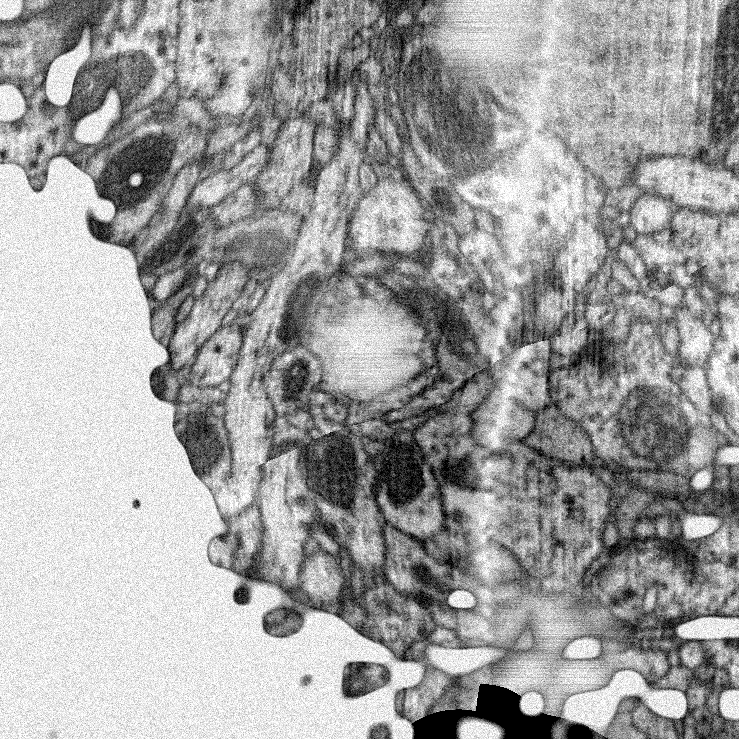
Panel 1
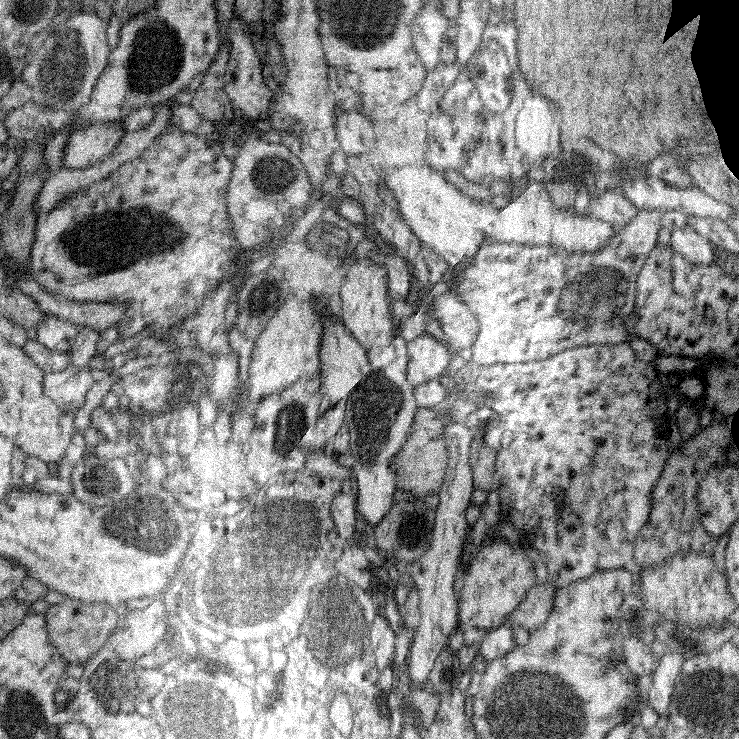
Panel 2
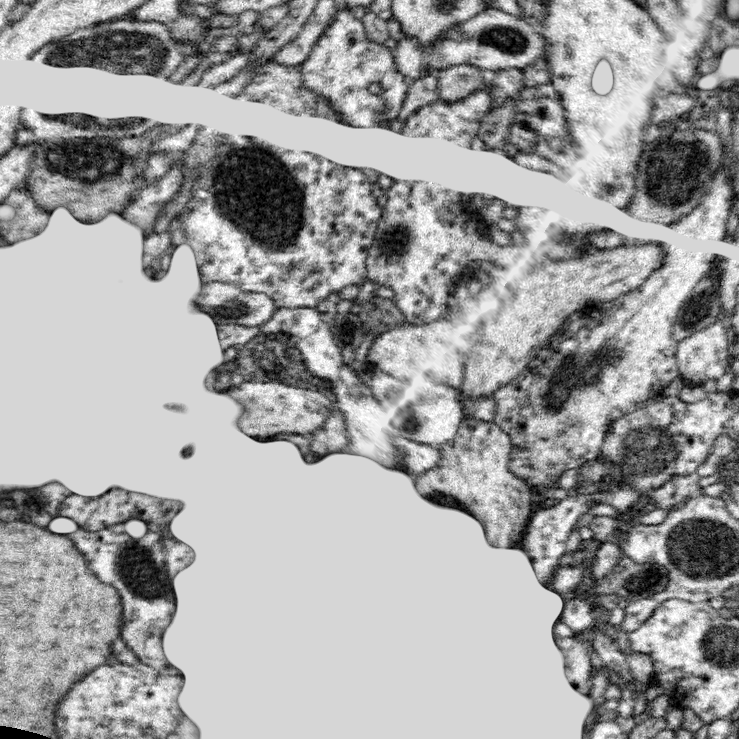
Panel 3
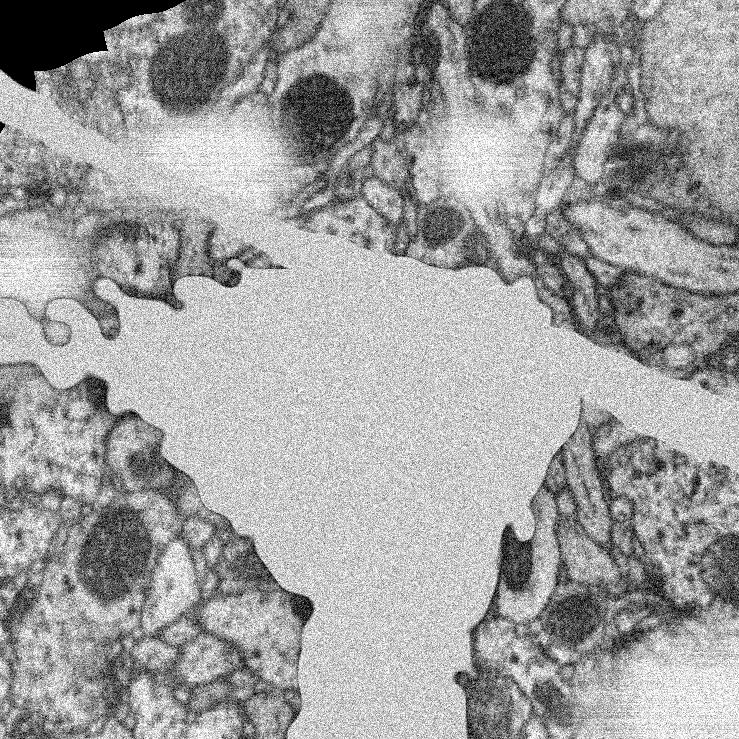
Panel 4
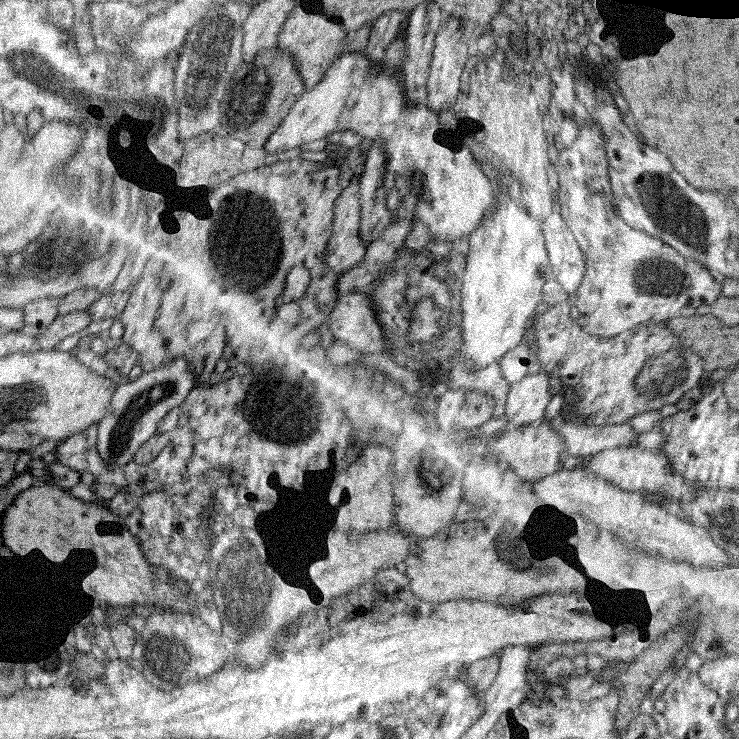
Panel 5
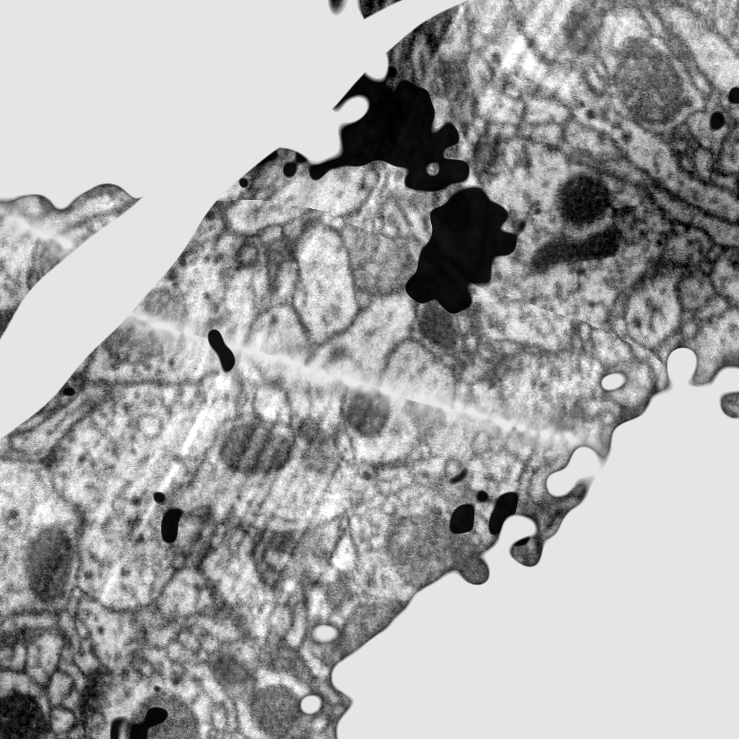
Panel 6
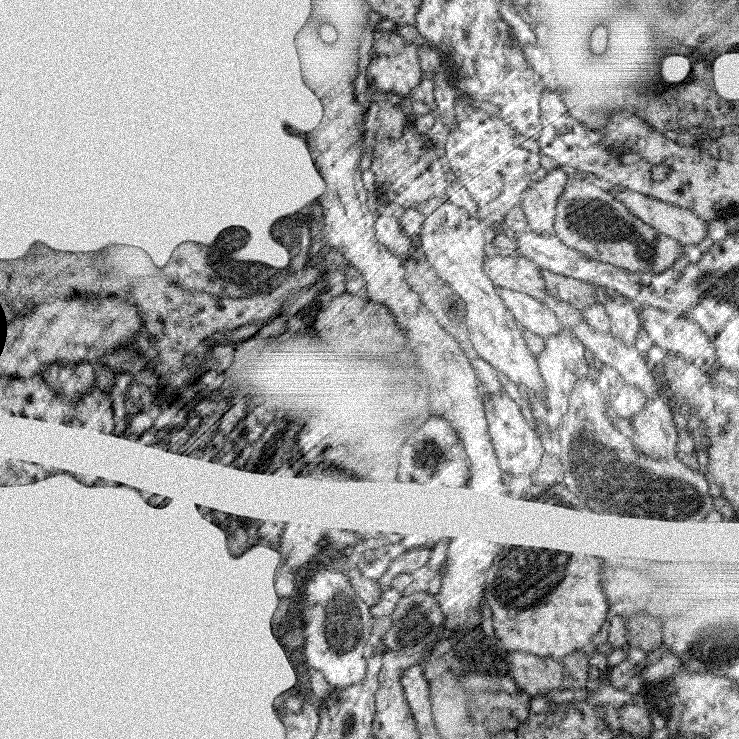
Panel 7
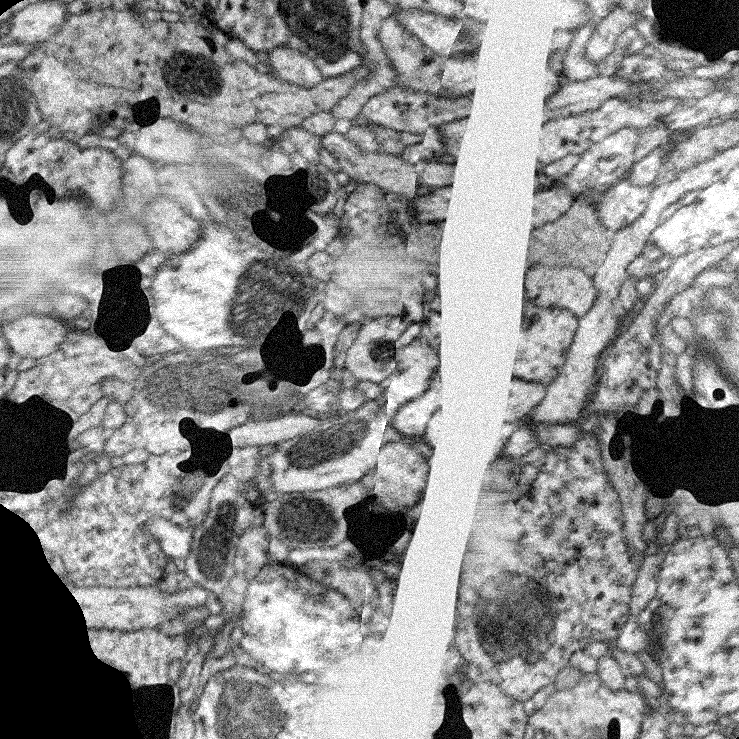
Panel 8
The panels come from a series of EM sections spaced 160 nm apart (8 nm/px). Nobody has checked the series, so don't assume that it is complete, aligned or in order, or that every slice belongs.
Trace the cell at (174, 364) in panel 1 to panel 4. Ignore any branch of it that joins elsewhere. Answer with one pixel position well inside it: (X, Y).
(384, 198)

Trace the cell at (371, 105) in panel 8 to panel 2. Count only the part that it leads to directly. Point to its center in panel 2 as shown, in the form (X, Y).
(151, 228)

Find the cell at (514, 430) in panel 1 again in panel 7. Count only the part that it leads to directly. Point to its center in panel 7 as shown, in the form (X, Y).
(300, 538)

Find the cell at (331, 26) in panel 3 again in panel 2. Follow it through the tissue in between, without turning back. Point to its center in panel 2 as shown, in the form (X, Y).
(54, 333)

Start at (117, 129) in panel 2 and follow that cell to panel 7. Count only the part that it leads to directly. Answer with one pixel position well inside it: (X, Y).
(671, 222)

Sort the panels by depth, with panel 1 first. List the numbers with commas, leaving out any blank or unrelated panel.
1, 7, 8, 4, 2, 6, 3, 5

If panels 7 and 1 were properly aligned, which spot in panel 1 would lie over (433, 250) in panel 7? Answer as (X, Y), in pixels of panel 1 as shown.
(290, 170)

